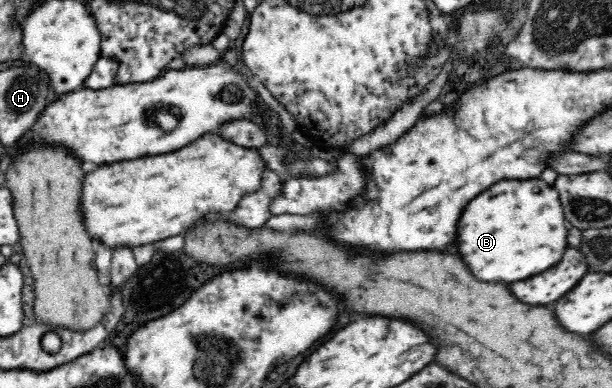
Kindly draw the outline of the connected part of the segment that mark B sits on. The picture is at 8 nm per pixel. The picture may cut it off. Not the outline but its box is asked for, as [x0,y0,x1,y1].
[458,178,569,281]

